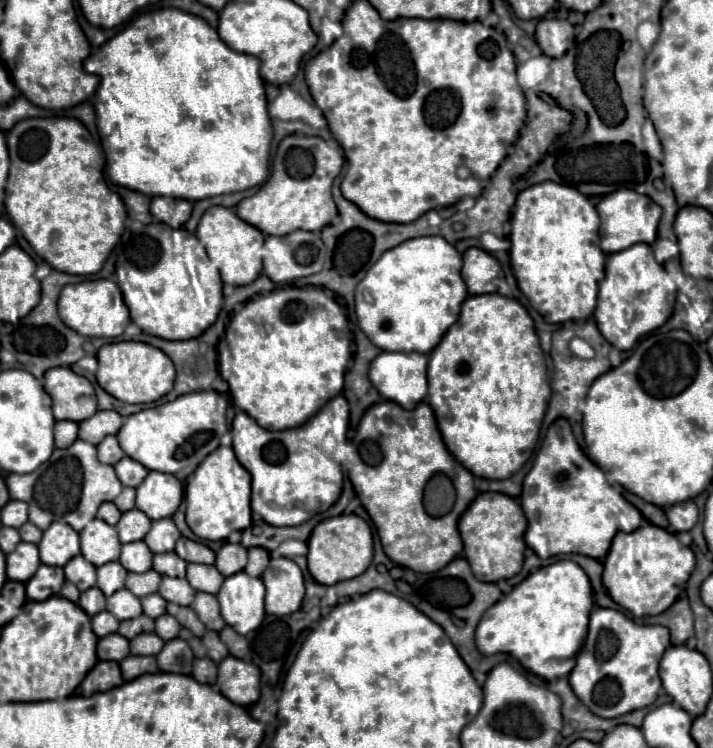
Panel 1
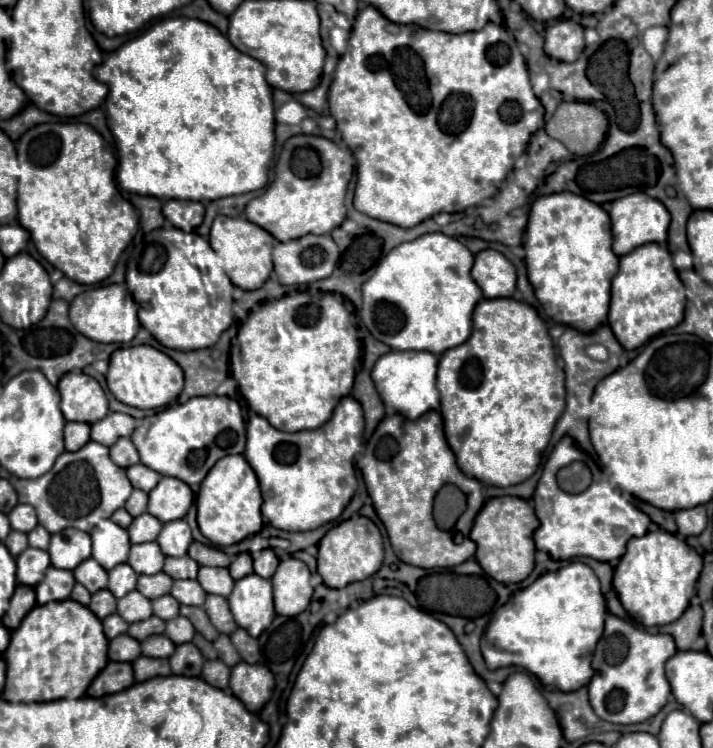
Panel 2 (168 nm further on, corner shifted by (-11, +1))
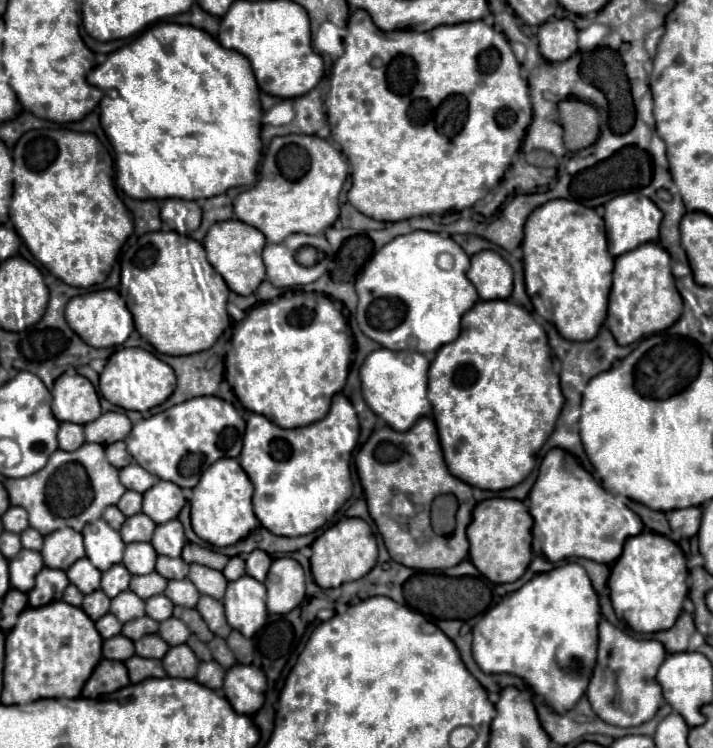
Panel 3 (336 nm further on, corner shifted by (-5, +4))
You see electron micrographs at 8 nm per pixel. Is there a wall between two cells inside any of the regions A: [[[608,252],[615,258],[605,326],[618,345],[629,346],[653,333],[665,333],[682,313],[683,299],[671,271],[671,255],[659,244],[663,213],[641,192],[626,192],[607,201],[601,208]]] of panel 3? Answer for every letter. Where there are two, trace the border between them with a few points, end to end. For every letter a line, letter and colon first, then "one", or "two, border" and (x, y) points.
A: two, border (657, 241), (644, 242), (615, 258)

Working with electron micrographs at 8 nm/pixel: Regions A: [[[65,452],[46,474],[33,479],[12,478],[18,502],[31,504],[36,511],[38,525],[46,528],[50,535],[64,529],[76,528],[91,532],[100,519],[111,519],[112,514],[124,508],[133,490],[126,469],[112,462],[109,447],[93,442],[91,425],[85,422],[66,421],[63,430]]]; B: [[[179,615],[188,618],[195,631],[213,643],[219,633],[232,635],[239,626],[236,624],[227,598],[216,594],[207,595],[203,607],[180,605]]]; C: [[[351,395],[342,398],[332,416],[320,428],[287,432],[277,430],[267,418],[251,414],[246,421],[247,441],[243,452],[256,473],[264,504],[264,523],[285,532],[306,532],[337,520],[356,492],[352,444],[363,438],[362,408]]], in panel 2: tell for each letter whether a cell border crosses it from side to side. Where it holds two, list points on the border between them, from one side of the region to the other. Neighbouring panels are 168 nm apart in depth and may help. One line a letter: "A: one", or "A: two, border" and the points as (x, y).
A: two, border (91, 439), (77, 450), (65, 451)
B: two, border (203, 607), (208, 620), (219, 632)
C: one

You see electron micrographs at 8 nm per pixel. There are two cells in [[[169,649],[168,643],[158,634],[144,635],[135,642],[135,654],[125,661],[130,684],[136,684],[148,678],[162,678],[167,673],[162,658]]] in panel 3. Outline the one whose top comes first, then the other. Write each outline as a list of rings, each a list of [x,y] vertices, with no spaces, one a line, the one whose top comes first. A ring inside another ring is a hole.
[[[158,634],[144,635],[135,642],[135,655],[139,657],[162,660],[168,649],[168,643]]]
[[[135,655],[125,661],[130,684],[136,684],[148,678],[162,678],[167,676],[161,659],[139,657]]]

